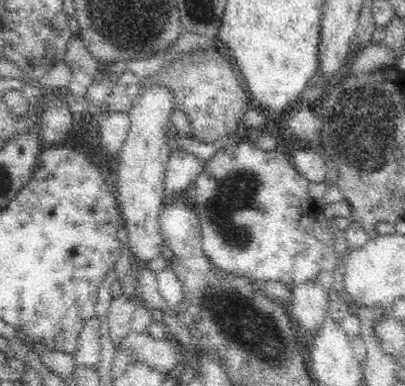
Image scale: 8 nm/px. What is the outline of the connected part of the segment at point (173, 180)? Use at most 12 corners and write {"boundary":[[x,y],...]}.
{"boundary":[[171,150],[166,200],[191,189],[202,172],[194,155]]}

